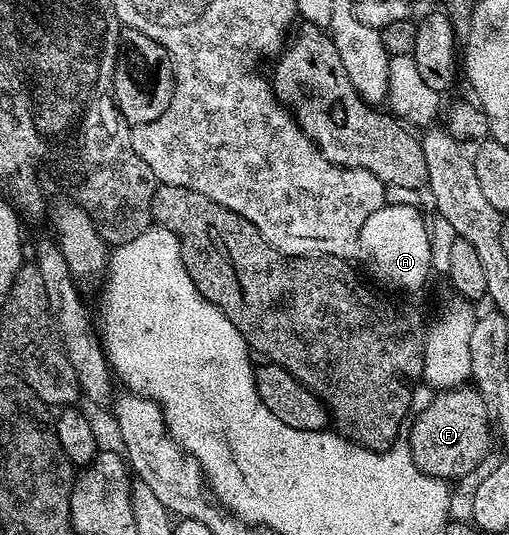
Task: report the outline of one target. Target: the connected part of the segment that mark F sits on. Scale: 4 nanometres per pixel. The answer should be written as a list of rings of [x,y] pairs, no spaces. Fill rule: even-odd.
[[[463,384],[453,390],[443,390],[435,393],[434,399],[428,404],[428,408],[417,411],[409,423],[410,451],[412,460],[428,476],[451,480],[450,478],[466,478],[486,458],[490,450],[490,426],[492,419],[484,408],[484,400],[477,390]]]

